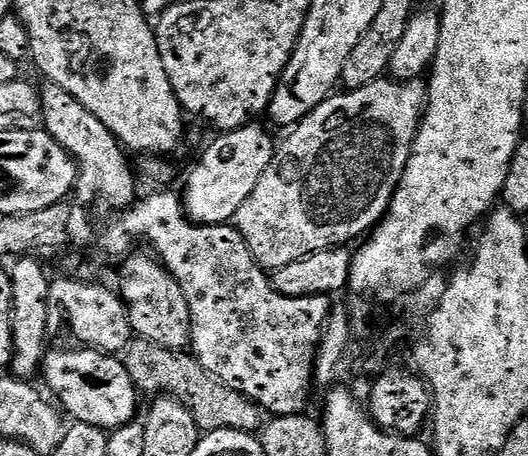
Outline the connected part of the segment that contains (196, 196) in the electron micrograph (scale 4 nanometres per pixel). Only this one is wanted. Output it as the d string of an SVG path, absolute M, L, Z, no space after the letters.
M251 122L244 128L223 131L203 150L198 165L186 180L186 193L180 196L193 223L230 224L248 194L256 190L256 182L260 182L264 170L274 161L276 151L276 140L256 125Z

